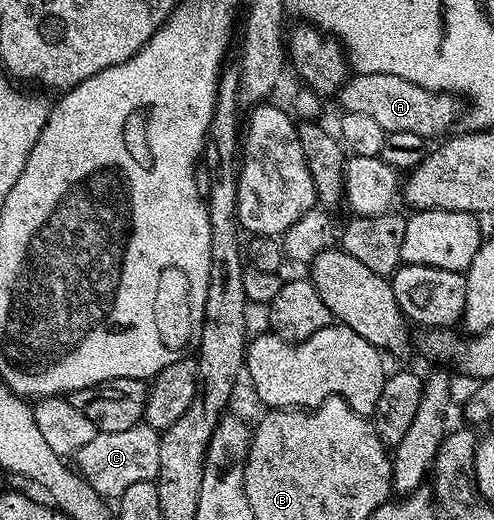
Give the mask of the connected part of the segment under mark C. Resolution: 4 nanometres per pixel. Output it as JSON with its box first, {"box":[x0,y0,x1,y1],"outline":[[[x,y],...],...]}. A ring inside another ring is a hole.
{"box":[73,423,160,499],"outline":[[[140,423],[129,427],[129,431],[113,431],[112,433],[96,432],[95,437],[81,451],[73,454],[73,465],[79,476],[86,477],[89,487],[97,491],[104,499],[117,499],[125,495],[125,490],[132,483],[145,483],[155,481],[160,468],[160,430],[149,427],[145,423]]]}

